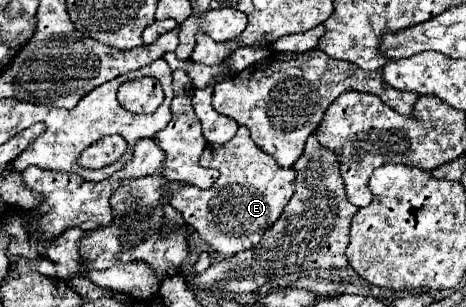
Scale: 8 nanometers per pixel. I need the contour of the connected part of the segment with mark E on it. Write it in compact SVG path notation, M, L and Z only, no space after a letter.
M241 126L227 144L207 144L201 154L201 166L219 170L221 178L209 190L181 186L179 192L171 196L173 208L209 246L213 246L215 252L223 256L235 256L241 250L257 246L265 230L275 224L295 192L293 168L281 168L269 154L261 152L245 126Z

